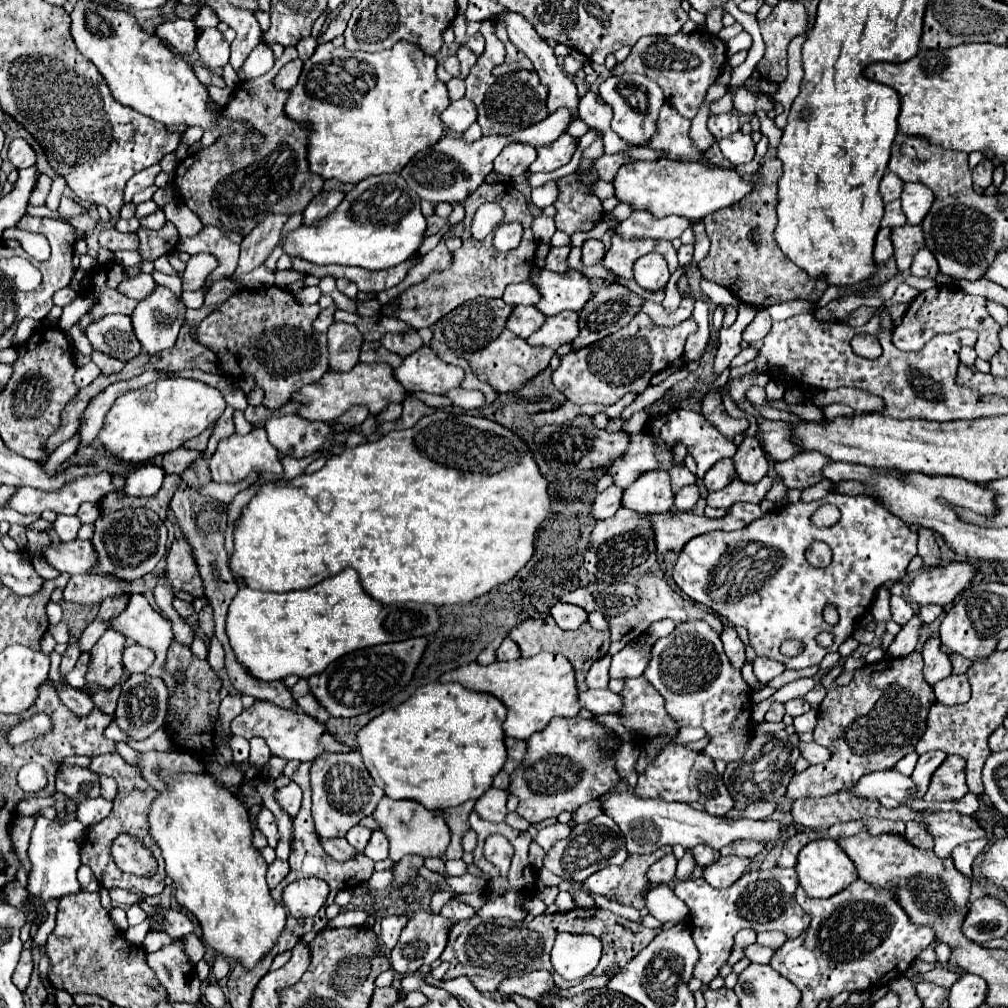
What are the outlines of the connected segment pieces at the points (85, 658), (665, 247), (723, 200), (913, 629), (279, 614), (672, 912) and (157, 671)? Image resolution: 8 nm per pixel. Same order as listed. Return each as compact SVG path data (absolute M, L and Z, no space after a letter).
M81 653L77 665L71 669L69 675L65 675L67 683L75 689L81 689L85 685L85 671L87 671L87 665L89 665L89 653Z
M613 235L611 247L605 253L605 257L603 257L601 263L613 275L623 277L623 279L633 279L633 263L639 257L643 257L645 253L651 253L651 251L661 253L671 263L673 271L679 267L679 263L677 263L677 251L673 249L671 241L653 241L653 239L627 241L627 239L617 237L617 235Z
M763 135L756 144L756 155L753 161L739 165L735 169L705 167L699 163L681 163L677 159L659 159L655 163L649 161L625 163L617 171L617 177L613 179L615 197L623 203L629 203L635 211L649 211L657 219L667 215L703 219L713 211L739 203L755 187L759 162L767 151L768 139Z
M913 617L907 625L901 627L899 635L895 637L895 641L891 643L891 647L887 649L889 655L895 655L895 657L901 657L901 655L909 655L915 645L917 645L917 639L919 639L919 629L921 629L921 619L919 617Z
M345 569L303 591L265 593L241 587L225 619L225 633L237 661L259 681L277 681L287 675L307 679L351 651L429 635L437 627L439 615L433 605L383 605L363 591L353 569Z
M669 885L651 887L645 895L645 907L661 923L667 923L667 921L681 923L683 917L689 913L689 907L673 893Z
M131 595L127 609L121 611L121 613L117 615L117 619L109 621L109 627L111 627L111 629L117 629L119 633L123 633L127 639L133 639L135 643L145 645L145 647L149 647L151 651L155 651L155 661L153 661L151 669L147 671L147 675L161 678L168 688L169 697L171 697L175 691L175 679L163 668L166 660L167 647L169 647L171 641L173 641L171 621L165 619L165 617L161 617L161 613L157 613L157 611L147 603L147 599L145 599L143 595Z

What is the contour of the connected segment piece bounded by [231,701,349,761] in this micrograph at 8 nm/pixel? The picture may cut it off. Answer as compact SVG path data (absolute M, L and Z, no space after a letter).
M255 701L249 709L243 709L241 715L237 715L231 721L231 733L241 735L245 739L261 737L265 739L267 747L271 749L271 755L283 757L283 759L295 759L295 761L313 761L321 753L337 753L337 751L349 751L349 747L341 745L331 737L331 733L325 729L325 725L313 721L305 713L289 713L277 705Z

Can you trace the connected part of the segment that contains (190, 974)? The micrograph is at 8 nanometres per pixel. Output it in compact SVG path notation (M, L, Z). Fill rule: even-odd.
M175 941L157 953L147 953L147 963L157 973L157 979L167 989L171 1001L197 1003L201 999L201 979L181 941Z

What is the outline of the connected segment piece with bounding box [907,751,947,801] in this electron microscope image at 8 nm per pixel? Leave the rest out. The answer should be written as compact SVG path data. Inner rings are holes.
M927 751L927 753L923 753L921 757L919 757L919 761L917 761L917 767L915 767L915 771L913 771L913 781L915 781L915 785L917 785L917 797L911 797L911 799L907 799L907 801L913 801L913 799L923 799L923 795L925 795L925 791L927 791L927 787L929 787L929 779L931 779L931 775L933 775L933 771L945 761L945 757L947 757L947 753L945 751Z

